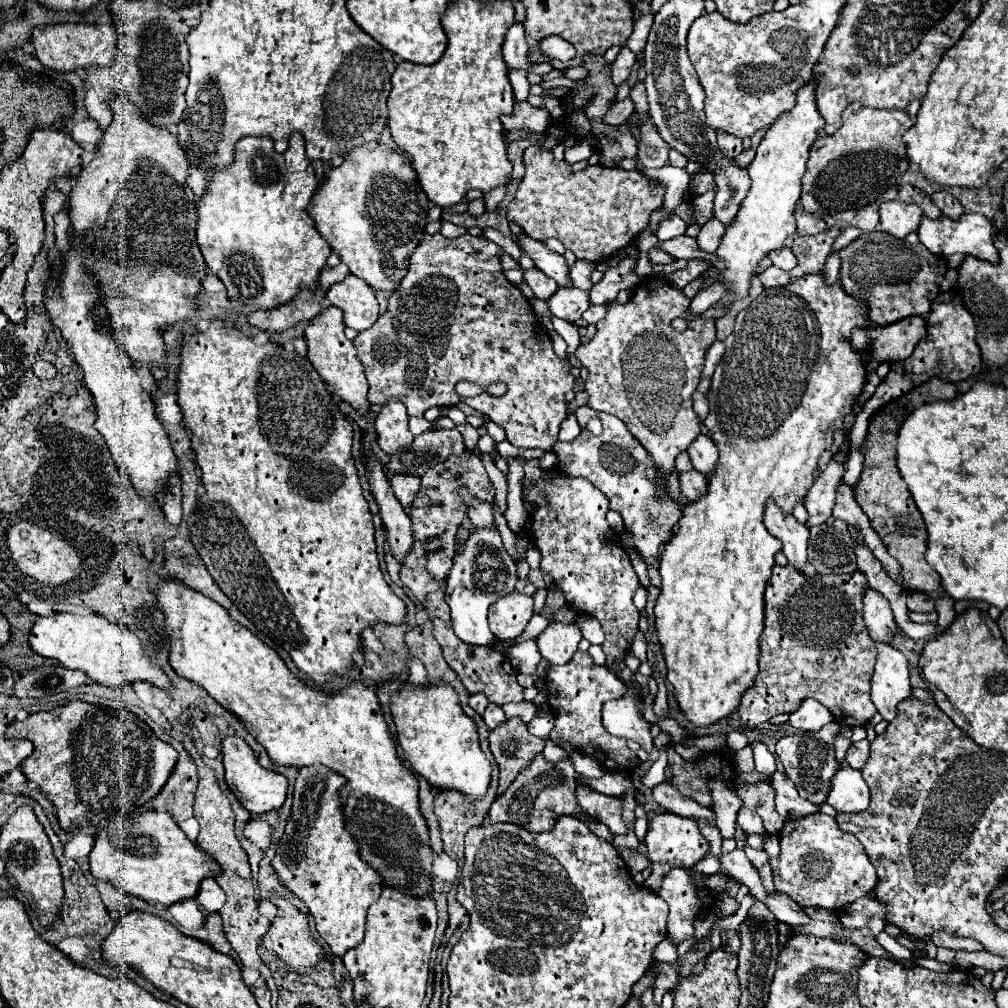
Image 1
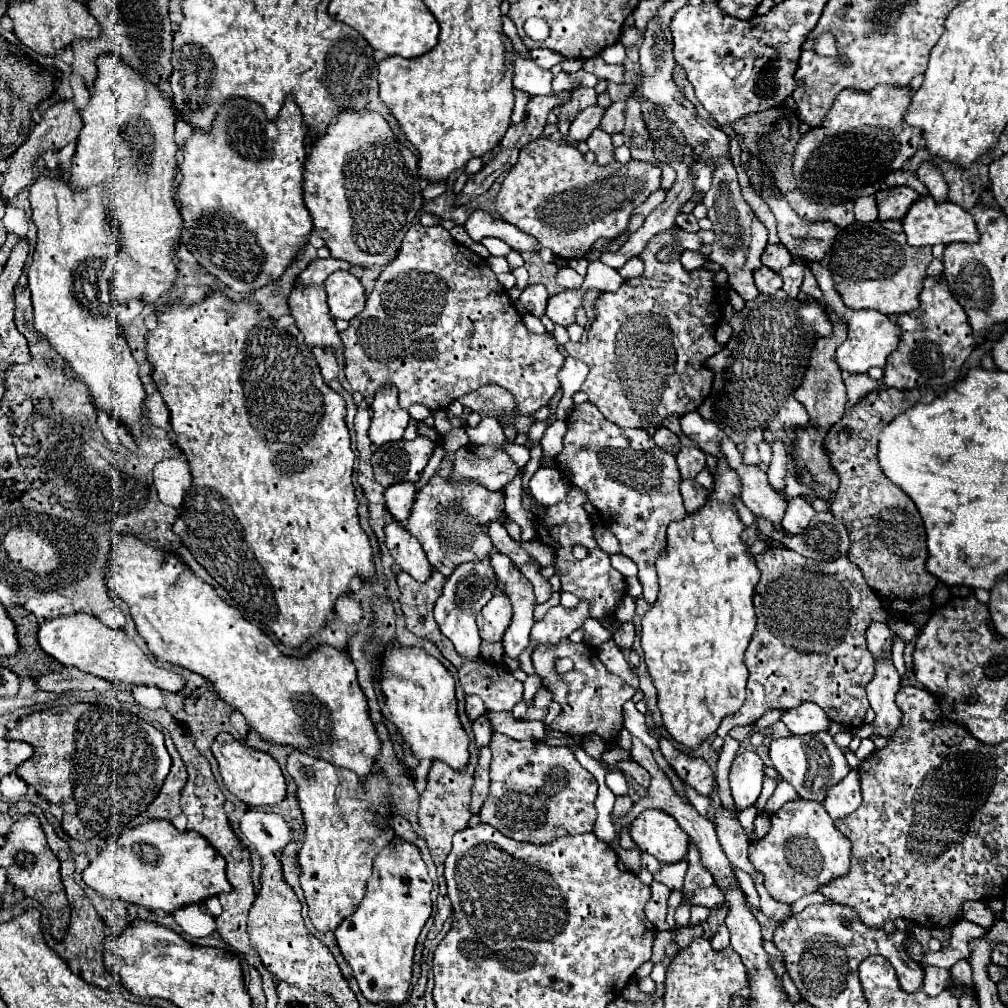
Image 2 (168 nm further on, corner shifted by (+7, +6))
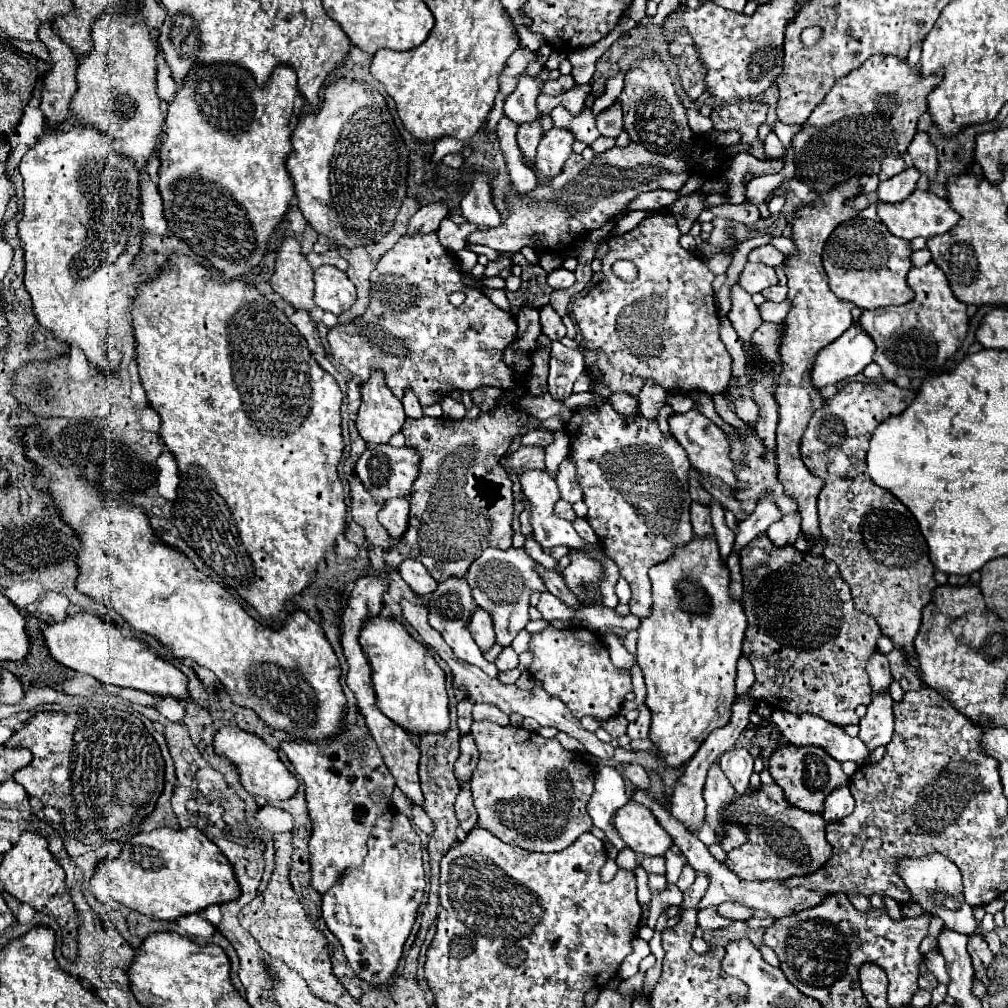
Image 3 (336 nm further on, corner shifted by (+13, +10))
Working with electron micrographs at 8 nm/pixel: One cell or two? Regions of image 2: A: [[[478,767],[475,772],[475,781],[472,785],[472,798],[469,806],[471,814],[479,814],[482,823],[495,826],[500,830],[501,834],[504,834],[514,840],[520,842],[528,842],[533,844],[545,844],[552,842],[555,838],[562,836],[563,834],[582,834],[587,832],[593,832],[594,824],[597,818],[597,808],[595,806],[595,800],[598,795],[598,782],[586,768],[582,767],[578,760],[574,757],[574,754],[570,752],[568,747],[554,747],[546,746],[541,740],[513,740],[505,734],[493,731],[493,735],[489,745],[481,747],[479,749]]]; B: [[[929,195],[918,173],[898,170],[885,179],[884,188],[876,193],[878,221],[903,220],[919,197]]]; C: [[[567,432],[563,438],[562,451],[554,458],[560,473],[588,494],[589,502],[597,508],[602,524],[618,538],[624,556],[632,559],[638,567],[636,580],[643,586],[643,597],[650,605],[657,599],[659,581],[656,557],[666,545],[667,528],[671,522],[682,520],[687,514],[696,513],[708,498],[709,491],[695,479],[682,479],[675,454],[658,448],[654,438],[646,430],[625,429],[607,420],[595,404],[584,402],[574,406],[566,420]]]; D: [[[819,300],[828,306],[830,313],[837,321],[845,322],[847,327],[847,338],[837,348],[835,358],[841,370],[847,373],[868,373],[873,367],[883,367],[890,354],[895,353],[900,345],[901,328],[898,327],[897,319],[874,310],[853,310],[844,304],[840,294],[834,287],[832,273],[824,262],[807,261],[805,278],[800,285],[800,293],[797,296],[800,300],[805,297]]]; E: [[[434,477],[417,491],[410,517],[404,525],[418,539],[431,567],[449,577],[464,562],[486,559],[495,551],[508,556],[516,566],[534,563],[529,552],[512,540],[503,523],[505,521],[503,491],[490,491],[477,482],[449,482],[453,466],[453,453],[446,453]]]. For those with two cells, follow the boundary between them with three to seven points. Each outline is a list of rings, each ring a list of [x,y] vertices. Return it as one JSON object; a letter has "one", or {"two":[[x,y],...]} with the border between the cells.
{"A":{"two":[[489,744],[490,784],[479,813]]},"B":{"two":[[884,187],[900,184],[908,185],[919,196]]},"C":{"two":[[683,479],[678,487],[687,513]]},"D":{"two":[[807,267],[811,270],[819,286],[822,301]]},"E":{"two":[[502,523],[493,520],[486,526],[486,533],[493,550]]}}

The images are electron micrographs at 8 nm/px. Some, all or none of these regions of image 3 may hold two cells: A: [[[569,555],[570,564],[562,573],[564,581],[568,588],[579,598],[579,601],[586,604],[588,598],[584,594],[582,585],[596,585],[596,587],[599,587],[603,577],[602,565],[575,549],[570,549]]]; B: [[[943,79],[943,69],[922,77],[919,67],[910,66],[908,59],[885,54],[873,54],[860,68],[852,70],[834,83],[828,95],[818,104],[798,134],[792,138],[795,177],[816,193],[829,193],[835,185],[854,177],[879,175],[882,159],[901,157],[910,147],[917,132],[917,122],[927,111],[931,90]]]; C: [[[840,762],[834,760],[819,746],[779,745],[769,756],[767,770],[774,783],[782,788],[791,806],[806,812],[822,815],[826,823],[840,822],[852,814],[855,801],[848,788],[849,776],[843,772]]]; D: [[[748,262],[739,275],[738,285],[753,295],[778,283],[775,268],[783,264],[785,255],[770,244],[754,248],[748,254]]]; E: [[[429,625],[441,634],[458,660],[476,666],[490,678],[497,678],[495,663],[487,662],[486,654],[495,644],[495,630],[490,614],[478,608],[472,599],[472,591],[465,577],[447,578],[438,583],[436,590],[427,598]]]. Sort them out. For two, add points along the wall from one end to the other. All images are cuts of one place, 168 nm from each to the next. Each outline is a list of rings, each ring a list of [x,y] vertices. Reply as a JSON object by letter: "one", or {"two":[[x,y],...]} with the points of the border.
{"A":"one","B":"one","C":{"two":[[847,785],[837,786],[825,798],[822,814]]},"D":{"two":[[748,261],[766,263],[774,268]]},"E":{"two":[[476,606],[469,618],[467,629],[473,641],[483,653]]}}

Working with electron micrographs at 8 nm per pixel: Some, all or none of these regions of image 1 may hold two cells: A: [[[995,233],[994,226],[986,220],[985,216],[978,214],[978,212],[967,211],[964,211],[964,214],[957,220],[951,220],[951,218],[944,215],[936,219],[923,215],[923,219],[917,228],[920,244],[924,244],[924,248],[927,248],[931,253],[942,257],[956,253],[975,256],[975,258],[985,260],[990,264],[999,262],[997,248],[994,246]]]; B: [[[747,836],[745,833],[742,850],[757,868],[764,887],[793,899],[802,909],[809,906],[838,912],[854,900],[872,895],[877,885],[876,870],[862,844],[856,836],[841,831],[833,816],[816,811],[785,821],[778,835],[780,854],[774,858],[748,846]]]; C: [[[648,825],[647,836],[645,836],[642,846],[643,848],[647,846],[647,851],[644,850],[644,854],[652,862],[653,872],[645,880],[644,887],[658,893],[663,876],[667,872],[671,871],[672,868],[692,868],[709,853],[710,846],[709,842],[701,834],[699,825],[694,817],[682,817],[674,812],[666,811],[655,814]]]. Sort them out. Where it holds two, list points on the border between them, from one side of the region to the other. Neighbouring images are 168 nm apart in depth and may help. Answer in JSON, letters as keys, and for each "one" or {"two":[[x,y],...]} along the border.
{"A":"one","B":{"two":[[769,856],[767,861],[771,871],[771,882],[776,891]]},"C":"one"}

